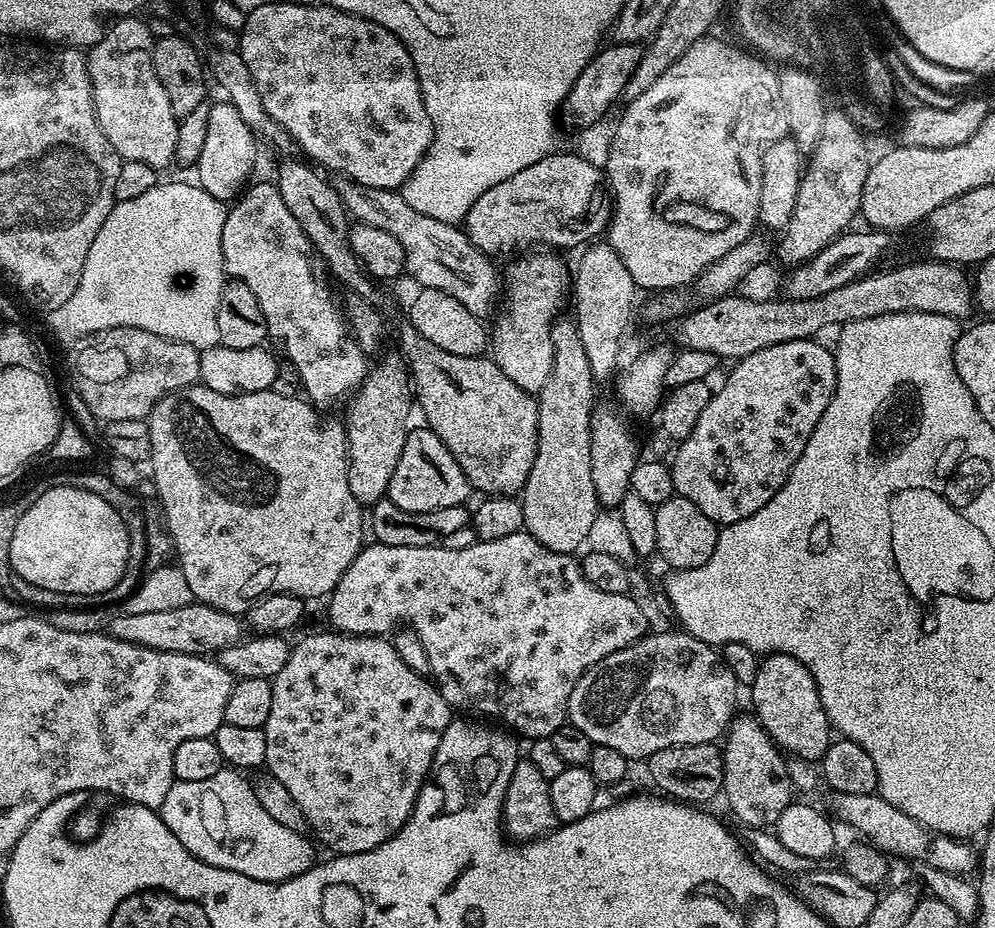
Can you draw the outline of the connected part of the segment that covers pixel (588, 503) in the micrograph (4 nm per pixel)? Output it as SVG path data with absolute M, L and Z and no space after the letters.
M557 319L552 326L554 366L538 393L536 457L522 489L522 503L527 532L550 550L572 554L575 548L587 545L590 526L598 514L590 462L594 379L576 321L564 319Z

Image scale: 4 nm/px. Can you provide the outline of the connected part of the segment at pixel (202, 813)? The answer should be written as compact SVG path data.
M225 770L202 782L176 780L162 802L162 822L202 862L246 874L246 878L279 882L301 876L313 867L312 844L307 835L274 822L258 803L256 789L236 770Z

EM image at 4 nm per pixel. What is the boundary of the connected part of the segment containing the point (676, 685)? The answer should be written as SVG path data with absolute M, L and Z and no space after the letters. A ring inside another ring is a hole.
M675 630L676 632L656 632L645 634L640 637L634 644L628 644L622 650L618 650L614 654L610 654L606 658L602 658L602 662L598 662L590 670L586 670L586 674L582 674L582 678L574 686L574 690L570 694L570 702L568 703L567 719L578 730L582 730L582 734L586 734L586 738L590 738L593 745L605 744L610 746L610 750L618 750L618 754L628 757L629 761L643 761L645 758L658 754L658 750L666 750L670 746L678 746L679 744L711 744L719 741L725 735L726 729L734 719L736 708L736 676L732 673L732 668L719 656L717 649L711 644L704 644L697 636L689 636L683 630Z

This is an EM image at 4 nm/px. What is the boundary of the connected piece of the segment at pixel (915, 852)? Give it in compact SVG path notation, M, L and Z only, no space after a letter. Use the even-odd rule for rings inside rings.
M840 790L835 793L832 800L832 808L850 824L856 831L861 832L861 837L870 841L876 848L893 857L905 856L908 860L920 862L927 857L934 862L938 870L948 871L952 875L967 877L975 873L978 868L978 852L971 848L969 841L954 836L937 835L935 839L921 826L910 814L898 810L890 802L886 802L883 796L876 792L853 792L851 790ZM932 840L936 840L932 844ZM928 852L928 856L926 855ZM972 872L972 873L968 873Z

